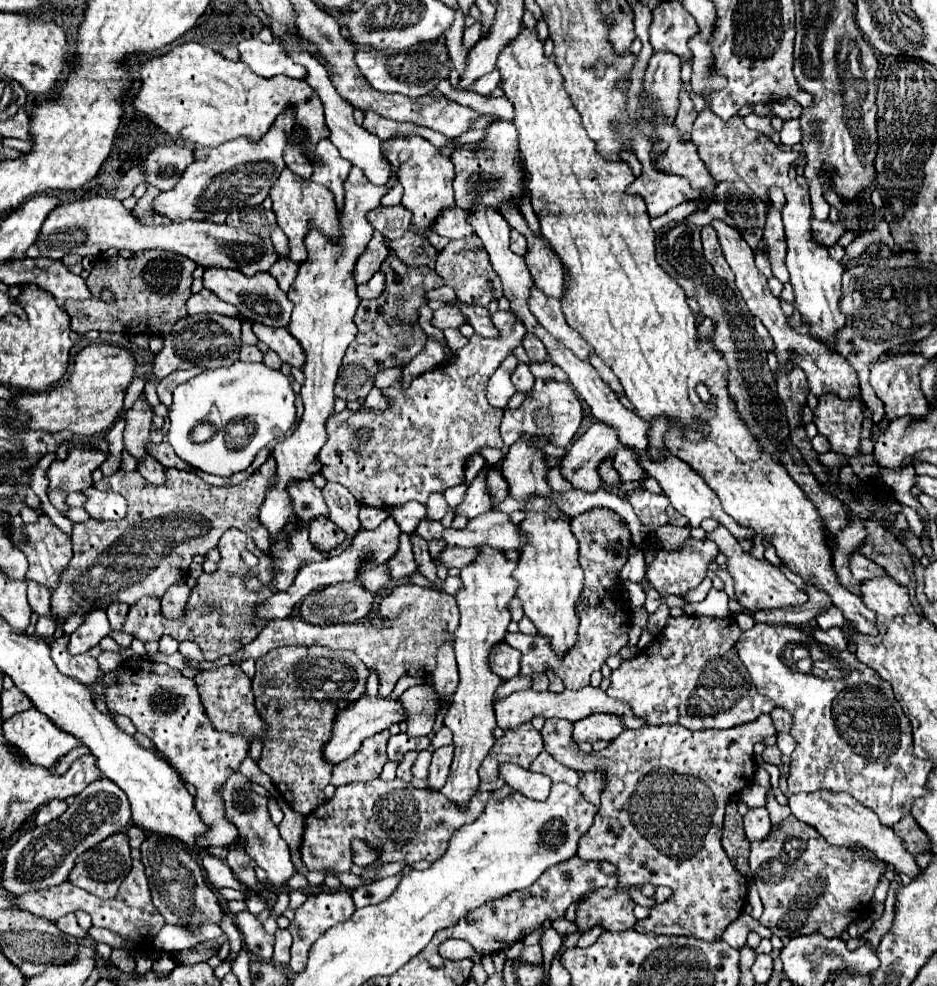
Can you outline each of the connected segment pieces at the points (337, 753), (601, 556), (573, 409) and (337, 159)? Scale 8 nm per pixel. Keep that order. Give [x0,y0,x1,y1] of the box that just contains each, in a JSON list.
[[323,696,405,764],[571,508,631,578],[501,380,583,446],[311,140,351,210]]

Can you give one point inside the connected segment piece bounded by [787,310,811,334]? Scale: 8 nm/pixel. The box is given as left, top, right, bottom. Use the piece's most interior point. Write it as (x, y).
(796, 322)

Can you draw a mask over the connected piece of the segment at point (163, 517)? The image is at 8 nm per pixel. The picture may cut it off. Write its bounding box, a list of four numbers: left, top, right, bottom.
[51,456,275,626]

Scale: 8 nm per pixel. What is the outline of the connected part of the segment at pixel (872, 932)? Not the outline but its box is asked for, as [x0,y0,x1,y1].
[863,881,898,948]

